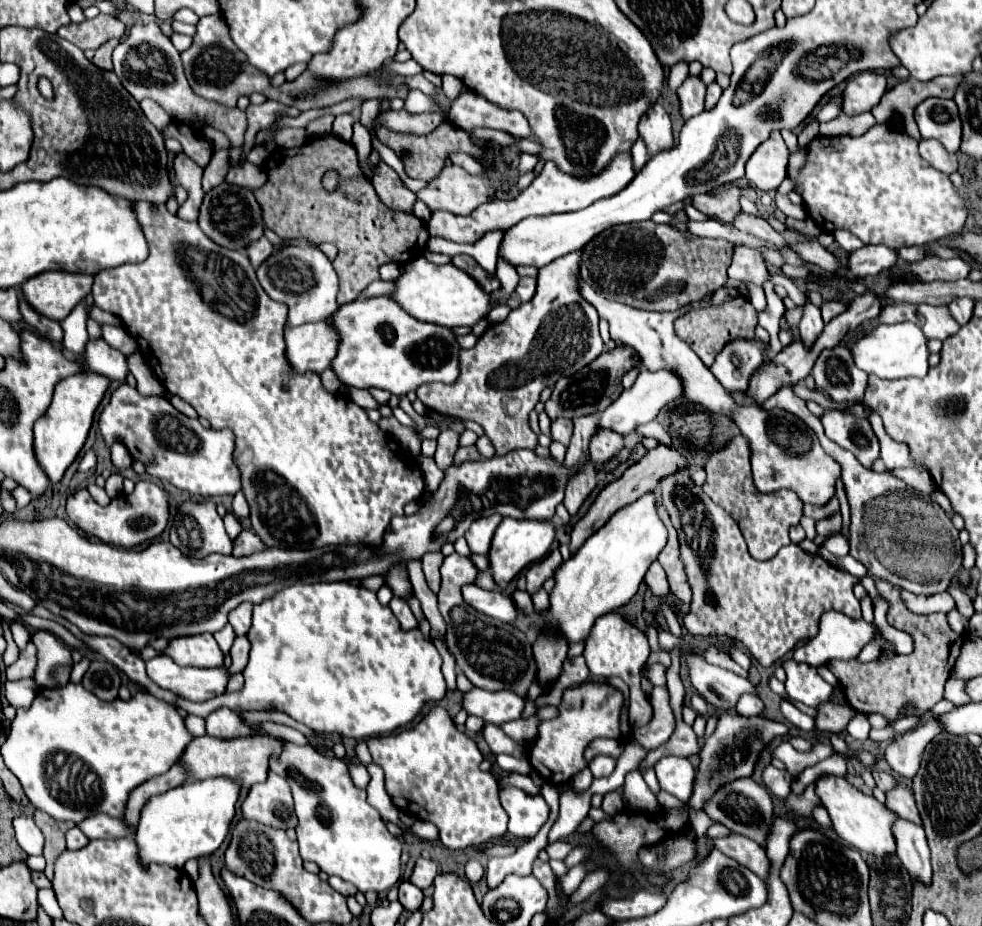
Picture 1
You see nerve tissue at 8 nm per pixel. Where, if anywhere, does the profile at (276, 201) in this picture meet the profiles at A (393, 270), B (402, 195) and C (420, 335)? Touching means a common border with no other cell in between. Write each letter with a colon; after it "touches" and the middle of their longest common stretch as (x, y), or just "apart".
A: touches (387, 262)
B: touches (384, 202)
C: touches (347, 302)

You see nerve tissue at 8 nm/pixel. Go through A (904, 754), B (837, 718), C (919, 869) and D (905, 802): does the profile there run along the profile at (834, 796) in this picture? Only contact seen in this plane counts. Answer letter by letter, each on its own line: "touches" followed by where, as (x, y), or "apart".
A: apart
B: apart
C: touches (894, 837)
D: touches (893, 810)

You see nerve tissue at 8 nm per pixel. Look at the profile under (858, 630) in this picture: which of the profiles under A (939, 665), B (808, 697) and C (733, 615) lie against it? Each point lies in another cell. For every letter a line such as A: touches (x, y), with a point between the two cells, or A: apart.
A: touches (841, 660)
B: touches (803, 662)
C: touches (819, 623)

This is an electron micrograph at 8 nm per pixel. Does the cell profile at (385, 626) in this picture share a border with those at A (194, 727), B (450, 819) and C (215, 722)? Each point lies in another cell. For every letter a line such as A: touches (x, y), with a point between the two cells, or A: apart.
A: touches (196, 714)
B: touches (386, 734)
C: touches (219, 708)

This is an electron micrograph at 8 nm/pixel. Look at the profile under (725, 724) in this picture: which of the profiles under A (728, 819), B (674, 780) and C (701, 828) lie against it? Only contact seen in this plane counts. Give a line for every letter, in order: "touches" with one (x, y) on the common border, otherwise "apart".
A: touches (721, 786)
B: touches (693, 787)
C: touches (694, 807)

